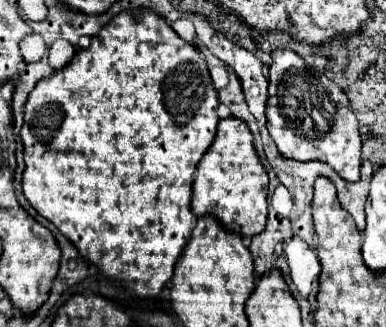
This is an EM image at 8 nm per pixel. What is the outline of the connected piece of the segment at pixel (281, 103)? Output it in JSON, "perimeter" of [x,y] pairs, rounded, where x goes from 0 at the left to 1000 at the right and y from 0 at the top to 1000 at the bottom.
{"perimeter":[[[723,147],[702,159],[702,177],[692,398],[723,465],[769,495],[842,495],[889,550],[925,557],[935,514],[935,416],[894,281],[832,220],[806,214],[759,153]]]}

